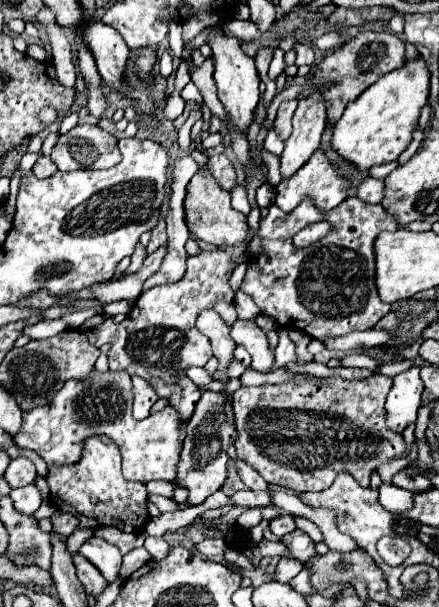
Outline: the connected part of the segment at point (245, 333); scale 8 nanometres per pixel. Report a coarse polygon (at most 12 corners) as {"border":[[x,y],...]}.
{"border":[[236,320],[232,338],[252,356],[252,368],[272,372],[274,350],[264,330]]}

